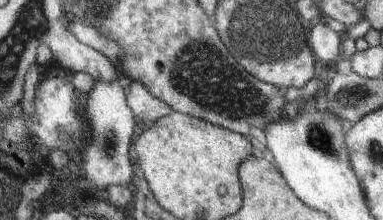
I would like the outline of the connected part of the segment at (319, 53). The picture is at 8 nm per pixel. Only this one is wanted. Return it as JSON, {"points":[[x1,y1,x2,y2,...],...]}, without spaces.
{"points":[[324,20,312,26,307,44,319,67,326,67,328,62,336,62,339,59,340,38]]}

